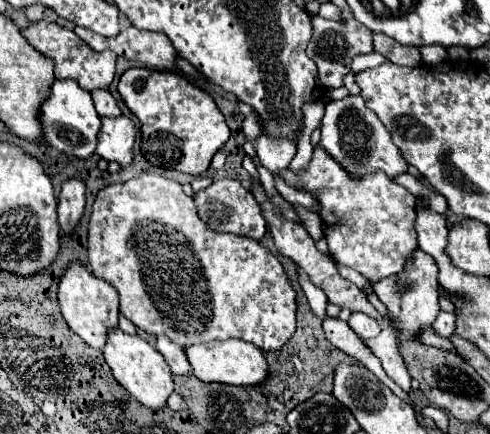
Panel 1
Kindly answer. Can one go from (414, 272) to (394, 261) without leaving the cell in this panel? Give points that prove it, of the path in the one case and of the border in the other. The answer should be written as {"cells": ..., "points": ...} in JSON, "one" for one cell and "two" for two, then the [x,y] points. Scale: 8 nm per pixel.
{"cells":"two","points":[[373,283],[376,283],[379,279],[389,277],[389,275],[400,273],[412,261],[414,252],[418,251],[418,249]]}

